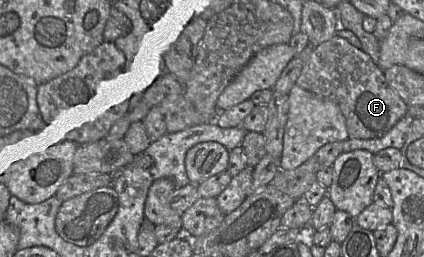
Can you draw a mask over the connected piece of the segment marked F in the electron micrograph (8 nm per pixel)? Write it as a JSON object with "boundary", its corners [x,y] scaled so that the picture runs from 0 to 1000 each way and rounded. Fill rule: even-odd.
{"boundary":[[[795,121],[774,160],[752,171],[729,163],[710,206],[710,233],[712,265],[696,323],[797,409],[825,541],[901,533],[960,444],[962,412],[917,335],[903,272],[854,191],[800,140]]]}

